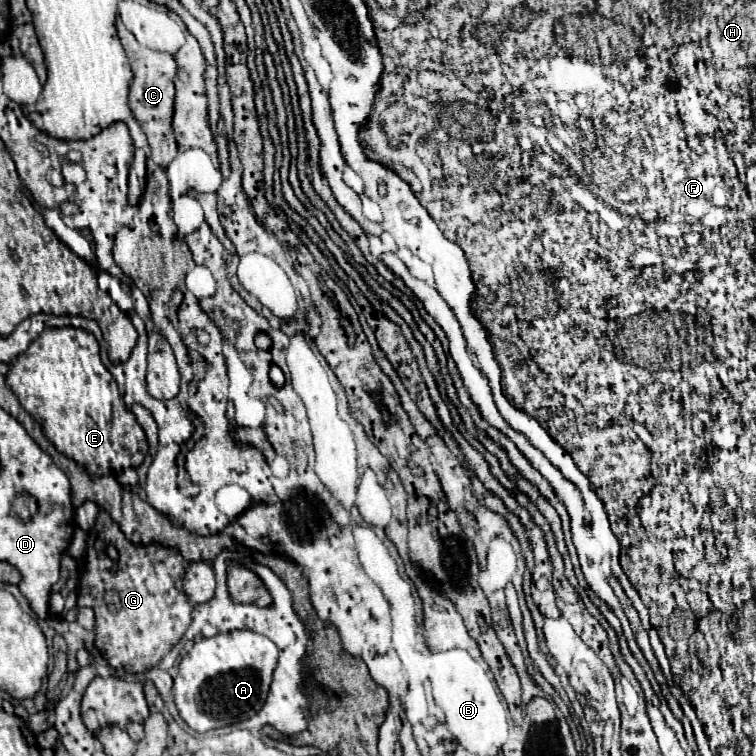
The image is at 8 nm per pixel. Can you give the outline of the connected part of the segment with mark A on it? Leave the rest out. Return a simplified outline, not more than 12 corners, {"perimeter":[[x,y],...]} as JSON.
{"perimeter":[[250,630],[198,640],[174,678],[196,732],[266,702],[276,644]]}

